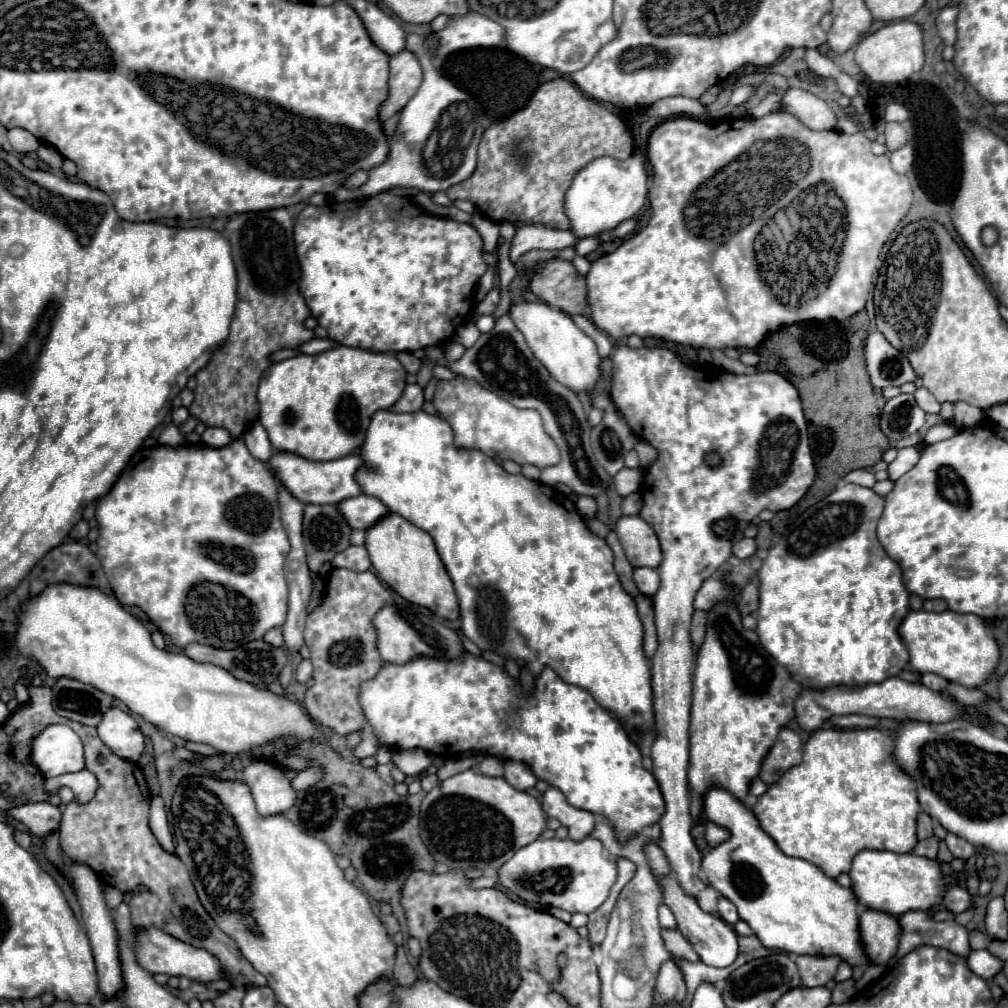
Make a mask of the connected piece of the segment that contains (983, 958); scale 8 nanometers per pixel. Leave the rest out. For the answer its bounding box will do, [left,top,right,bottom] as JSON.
[967,949,1003,981]

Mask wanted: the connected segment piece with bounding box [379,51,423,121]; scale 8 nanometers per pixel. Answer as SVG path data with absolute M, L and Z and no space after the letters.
M401 51L393 55L389 67L393 69L393 75L389 77L389 99L381 105L381 121L401 111L423 81L421 63L411 51Z

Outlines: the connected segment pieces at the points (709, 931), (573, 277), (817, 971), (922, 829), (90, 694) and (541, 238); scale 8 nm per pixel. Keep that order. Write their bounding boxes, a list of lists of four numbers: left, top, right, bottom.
[[643,843,737,967],[531,261,587,313],[795,955,839,987],[917,813,933,839],[51,679,113,725],[511,223,575,263]]

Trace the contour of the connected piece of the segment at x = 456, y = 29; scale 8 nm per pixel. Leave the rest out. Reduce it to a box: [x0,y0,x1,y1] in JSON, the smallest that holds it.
[431,11,505,57]

